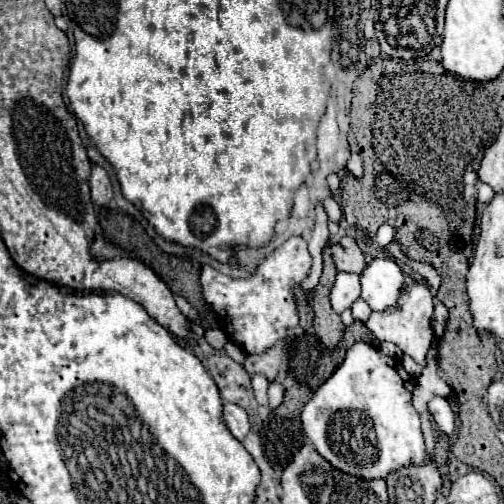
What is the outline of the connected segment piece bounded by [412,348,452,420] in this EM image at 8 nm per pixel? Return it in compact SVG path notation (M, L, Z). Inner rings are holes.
M432 348L428 352L426 360L428 360L428 364L424 366L422 376L416 380L416 386L414 386L414 392L412 392L414 394L414 408L418 410L422 420L428 418L426 404L428 404L430 398L434 398L434 396L448 398L452 394L450 386L442 378L438 378L438 374L436 374L436 348Z

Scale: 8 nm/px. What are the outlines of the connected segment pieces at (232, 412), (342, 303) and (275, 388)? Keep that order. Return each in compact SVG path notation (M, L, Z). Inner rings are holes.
M224 404L222 406L222 420L224 420L226 428L230 430L230 434L238 440L244 440L244 436L250 432L248 414L238 404Z
M338 272L336 282L330 290L330 302L334 312L344 312L346 308L352 306L352 302L360 296L360 276L358 274L348 274L348 272Z
M270 382L268 396L270 396L270 408L280 406L282 404L282 396L284 396L284 386L280 382Z

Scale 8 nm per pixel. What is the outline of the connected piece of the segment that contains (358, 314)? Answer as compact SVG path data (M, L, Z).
M358 298L356 302L354 302L354 306L352 306L352 314L354 314L354 318L356 320L362 320L362 322L366 322L366 318L370 316L370 306L362 300L362 298Z

